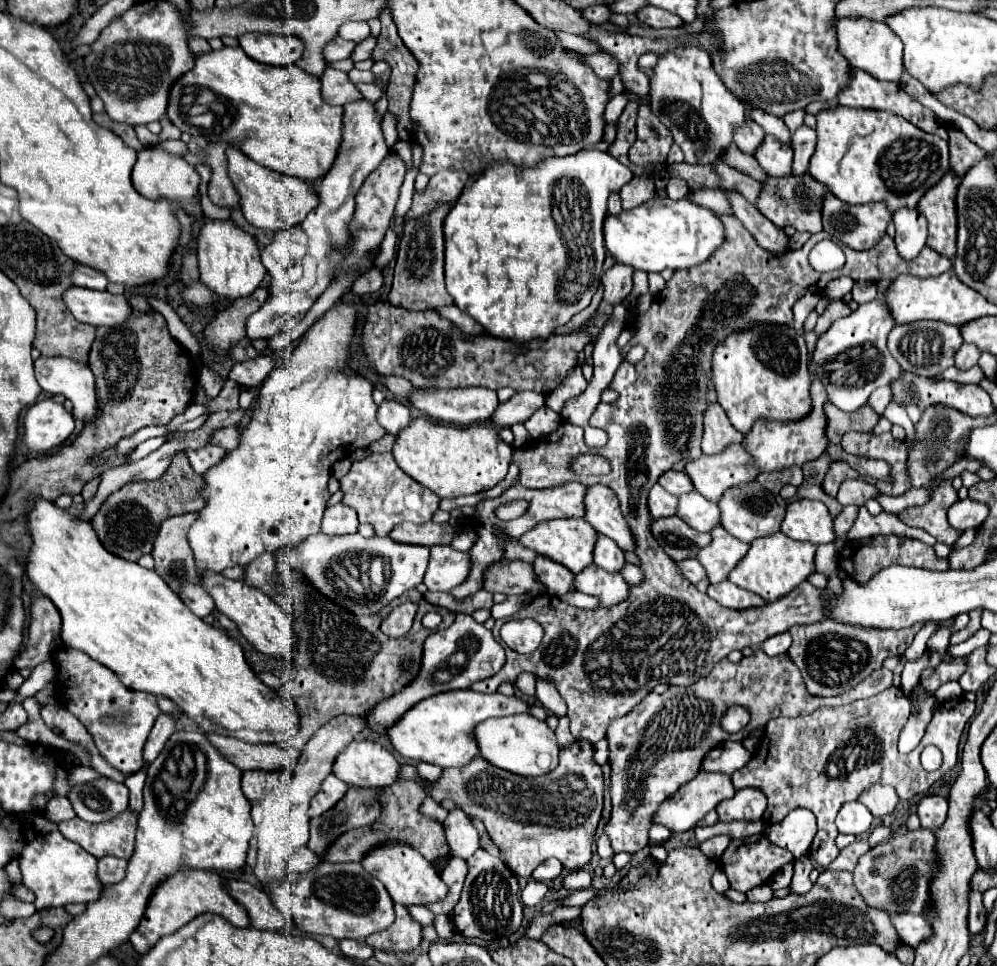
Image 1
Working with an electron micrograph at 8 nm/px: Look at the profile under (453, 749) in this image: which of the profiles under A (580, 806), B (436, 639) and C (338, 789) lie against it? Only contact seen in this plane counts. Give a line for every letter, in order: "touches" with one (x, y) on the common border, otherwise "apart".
A: touches (461, 765)
B: touches (423, 699)
C: apart

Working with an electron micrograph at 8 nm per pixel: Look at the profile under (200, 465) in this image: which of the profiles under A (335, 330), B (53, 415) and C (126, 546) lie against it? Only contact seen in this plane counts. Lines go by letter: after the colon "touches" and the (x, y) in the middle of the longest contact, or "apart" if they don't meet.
A: touches (214, 465)
B: apart
C: touches (191, 465)

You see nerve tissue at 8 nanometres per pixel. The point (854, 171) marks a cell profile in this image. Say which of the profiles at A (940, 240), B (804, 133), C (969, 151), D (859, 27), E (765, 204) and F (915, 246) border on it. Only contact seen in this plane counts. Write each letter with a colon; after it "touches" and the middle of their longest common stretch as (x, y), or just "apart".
A: touches (932, 187)
B: touches (814, 150)
C: touches (949, 154)
D: apart
E: touches (819, 181)
F: touches (904, 208)

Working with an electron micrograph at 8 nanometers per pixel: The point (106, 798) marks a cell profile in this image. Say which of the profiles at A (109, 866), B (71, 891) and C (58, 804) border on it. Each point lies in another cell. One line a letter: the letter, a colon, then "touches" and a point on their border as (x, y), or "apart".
A: apart
B: apart
C: touches (72, 806)

